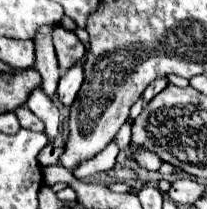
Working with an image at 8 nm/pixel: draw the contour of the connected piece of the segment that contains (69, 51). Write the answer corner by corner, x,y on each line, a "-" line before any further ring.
62,26
54,28
52,40
54,40
54,48
56,48
60,70
64,70
64,72
68,68
72,68
74,64
78,64
84,58
84,54
86,54
86,48
78,40
78,36
74,32
62,28

